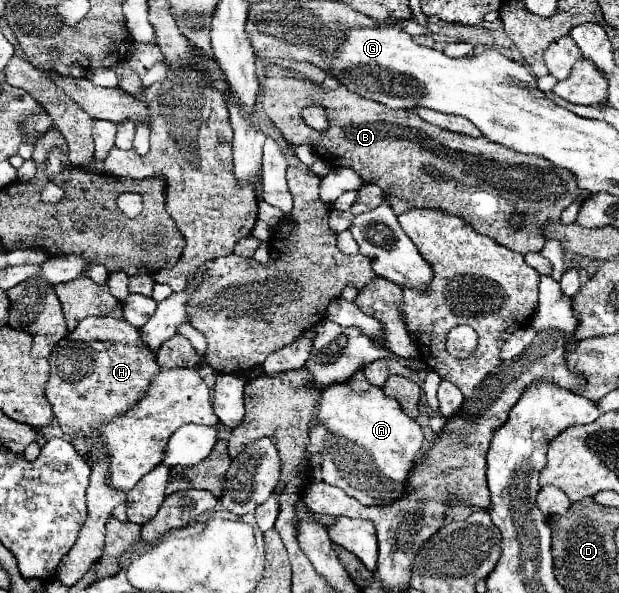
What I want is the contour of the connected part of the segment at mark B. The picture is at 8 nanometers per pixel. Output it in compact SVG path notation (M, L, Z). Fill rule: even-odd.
M276 64L266 66L260 104L290 144L308 144L328 166L350 168L364 184L380 186L384 202L392 206L396 216L410 208L446 210L462 216L476 232L520 254L540 252L544 246L544 226L558 222L562 210L578 196L582 200L590 196L574 188L570 172L554 168L554 164L540 156L514 152L484 136L470 138L432 126L410 110L390 110L384 104L350 92L346 86L326 90L322 84ZM308 106L322 106L326 110L326 130L314 130L304 122L302 108ZM512 216L524 216L522 224L512 226Z

